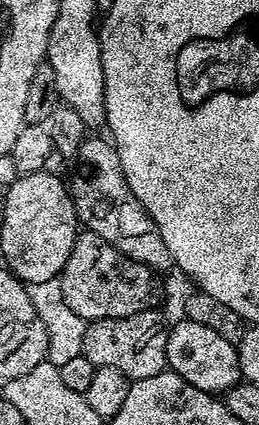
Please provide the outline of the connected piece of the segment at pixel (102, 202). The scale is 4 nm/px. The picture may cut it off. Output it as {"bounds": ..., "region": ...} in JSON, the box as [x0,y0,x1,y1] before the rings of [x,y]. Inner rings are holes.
{"bounds":[71,137,171,272],"region":[[[90,137],[81,146],[80,155],[76,159],[77,175],[71,182],[73,206],[77,209],[77,217],[85,222],[92,233],[103,236],[112,246],[116,246],[120,254],[152,266],[154,271],[162,272],[171,266],[171,251],[164,234],[157,229],[145,205],[137,198],[125,177],[125,169],[121,166],[121,155],[112,141],[104,142],[101,138]]]}

